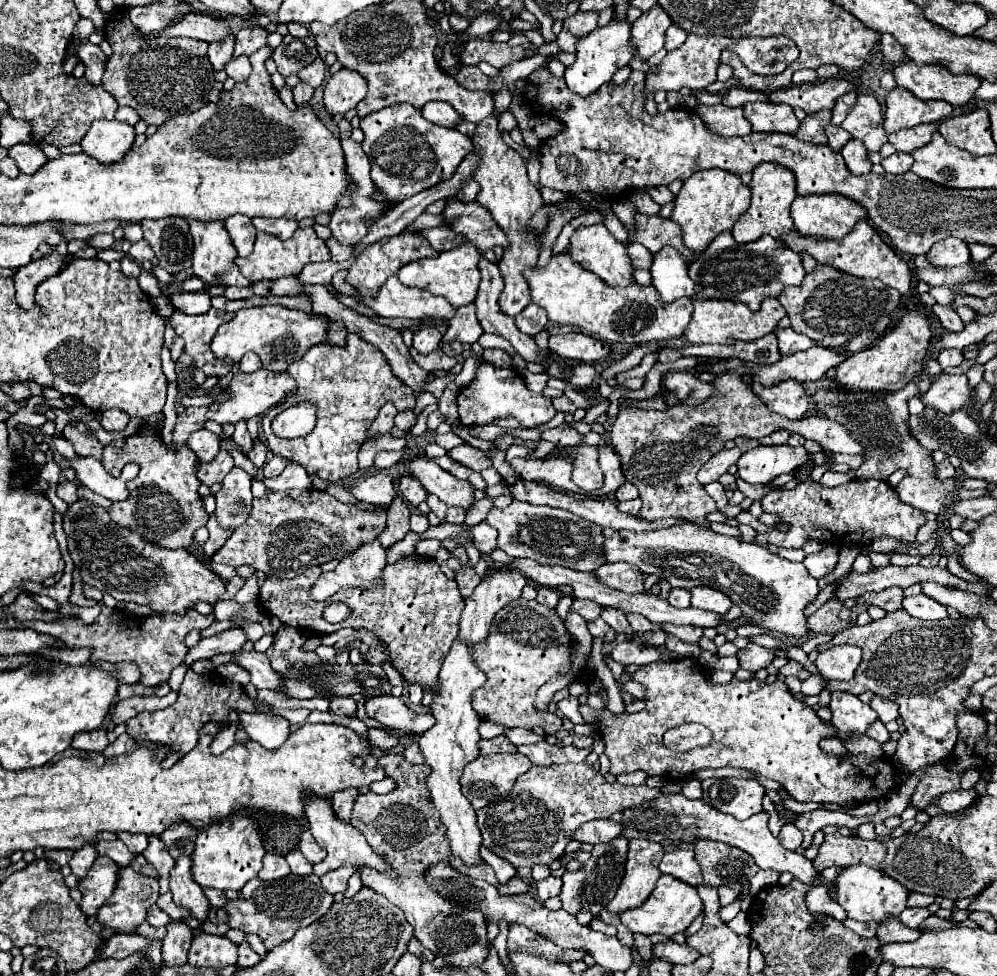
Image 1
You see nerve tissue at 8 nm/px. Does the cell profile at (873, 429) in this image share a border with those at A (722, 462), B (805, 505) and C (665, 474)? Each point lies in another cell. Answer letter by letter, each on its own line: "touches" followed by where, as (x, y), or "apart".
A: apart
B: touches (907, 502)
C: touches (845, 428)

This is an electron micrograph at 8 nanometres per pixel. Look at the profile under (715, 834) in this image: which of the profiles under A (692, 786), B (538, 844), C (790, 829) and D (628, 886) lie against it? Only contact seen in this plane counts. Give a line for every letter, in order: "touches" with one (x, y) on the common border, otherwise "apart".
A: touches (689, 797)
B: touches (642, 802)
C: touches (783, 845)
D: touches (645, 839)

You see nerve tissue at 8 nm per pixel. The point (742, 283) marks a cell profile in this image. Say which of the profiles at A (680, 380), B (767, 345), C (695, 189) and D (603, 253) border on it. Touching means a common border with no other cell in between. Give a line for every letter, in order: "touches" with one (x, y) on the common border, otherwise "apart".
A: apart
B: apart
C: touches (710, 242)
D: apart

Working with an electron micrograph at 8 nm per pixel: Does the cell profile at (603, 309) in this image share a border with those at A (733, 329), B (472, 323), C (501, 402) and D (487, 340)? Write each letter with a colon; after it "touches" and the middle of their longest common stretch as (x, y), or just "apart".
A: touches (690, 318)
B: apart
C: apart
D: apart

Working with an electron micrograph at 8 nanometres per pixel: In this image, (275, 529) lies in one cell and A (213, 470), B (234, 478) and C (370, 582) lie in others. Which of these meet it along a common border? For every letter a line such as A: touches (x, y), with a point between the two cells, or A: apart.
A: apart
B: touches (247, 517)
C: touches (357, 548)

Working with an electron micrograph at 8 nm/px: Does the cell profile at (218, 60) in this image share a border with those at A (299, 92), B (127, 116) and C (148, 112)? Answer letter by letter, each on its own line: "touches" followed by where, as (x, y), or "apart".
A: apart
B: apart
C: touches (209, 59)

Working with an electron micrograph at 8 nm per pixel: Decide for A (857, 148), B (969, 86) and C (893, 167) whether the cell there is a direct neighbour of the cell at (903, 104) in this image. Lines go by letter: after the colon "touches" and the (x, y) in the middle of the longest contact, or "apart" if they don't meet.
A: apart
B: touches (925, 100)
C: apart

